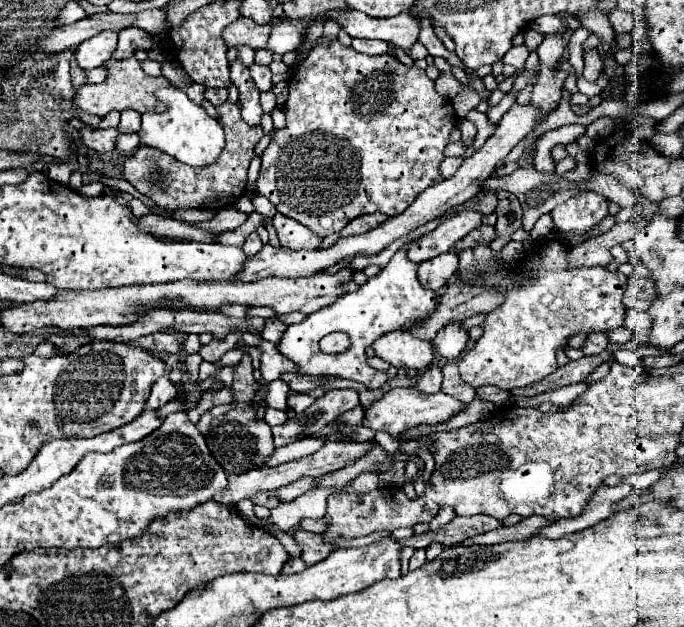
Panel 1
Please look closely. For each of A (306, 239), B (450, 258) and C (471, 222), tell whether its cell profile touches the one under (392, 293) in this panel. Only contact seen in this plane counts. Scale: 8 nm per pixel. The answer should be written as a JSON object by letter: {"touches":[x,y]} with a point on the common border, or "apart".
{"A":"apart","B":{"touches":[422,283]},"C":{"touches":[407,253]}}

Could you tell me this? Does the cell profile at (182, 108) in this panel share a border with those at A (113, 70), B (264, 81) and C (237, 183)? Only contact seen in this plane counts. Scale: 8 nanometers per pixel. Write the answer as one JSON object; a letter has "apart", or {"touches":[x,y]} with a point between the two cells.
{"A":{"touches":[157,100]},"B":"apart","C":{"touches":[185,162]}}

